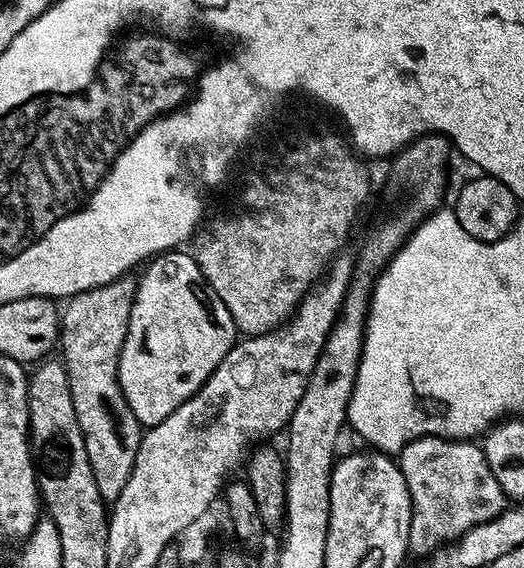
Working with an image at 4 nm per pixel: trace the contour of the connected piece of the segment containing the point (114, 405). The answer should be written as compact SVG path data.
M134 274L120 275L112 283L83 291L80 295L72 295L66 300L67 308L61 311L61 330L59 343L63 347L61 362L69 377L69 393L73 397L73 413L77 413L77 425L85 441L85 453L89 457L89 465L93 469L93 481L97 481L97 493L101 493L104 504L113 505L117 497L121 497L121 489L125 489L125 481L129 481L129 473L133 473L133 461L137 461L137 449L143 440L144 426L137 421L133 409L123 396L119 384L119 358L123 342L129 329L129 317L135 300L137 279Z

